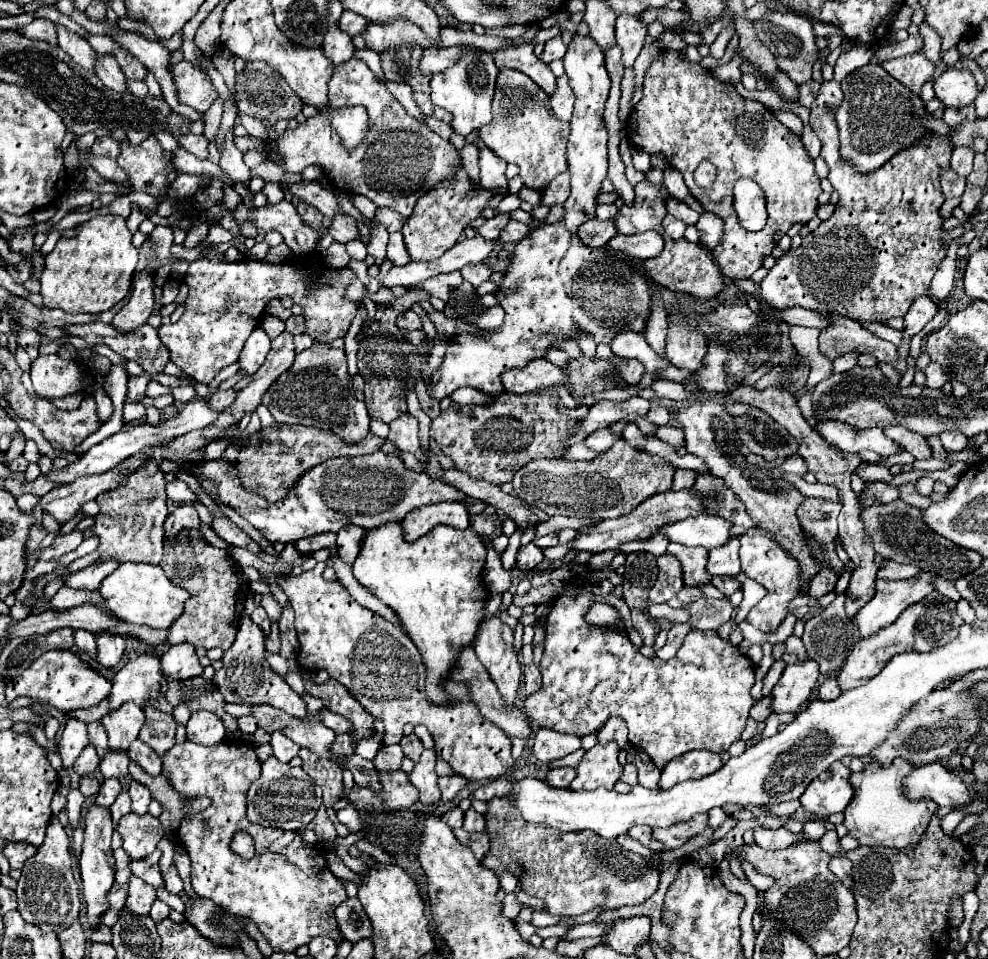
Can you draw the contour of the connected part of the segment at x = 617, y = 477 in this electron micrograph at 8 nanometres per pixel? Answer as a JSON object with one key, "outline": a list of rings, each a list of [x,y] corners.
{"outline":[[[618,440],[608,452],[602,452],[590,462],[570,460],[536,460],[520,468],[512,480],[516,494],[542,508],[546,514],[556,516],[590,516],[590,518],[620,518],[630,514],[644,498],[666,492],[672,488],[674,466],[660,456],[650,456],[632,448],[626,440]]]}

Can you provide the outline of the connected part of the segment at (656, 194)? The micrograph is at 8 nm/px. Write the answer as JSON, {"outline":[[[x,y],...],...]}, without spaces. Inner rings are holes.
{"outline":[[[642,180],[636,186],[636,200],[632,206],[622,206],[614,218],[620,234],[640,234],[654,230],[662,234],[662,220],[666,216],[666,204],[662,188],[656,188],[648,180]]]}

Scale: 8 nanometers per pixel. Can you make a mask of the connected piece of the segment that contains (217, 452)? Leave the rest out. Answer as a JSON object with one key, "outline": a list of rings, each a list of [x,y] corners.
{"outline":[[[226,435],[222,440],[214,441],[205,446],[205,460],[218,460],[222,458],[225,449],[228,447],[232,435]]]}

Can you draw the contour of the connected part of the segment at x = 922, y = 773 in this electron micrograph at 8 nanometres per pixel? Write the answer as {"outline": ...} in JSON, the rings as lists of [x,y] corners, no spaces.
{"outline":[[[938,762],[914,768],[912,774],[904,778],[904,794],[908,794],[908,798],[934,800],[938,806],[960,806],[972,800],[962,778]]]}

